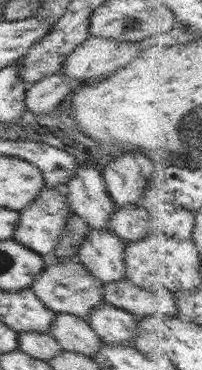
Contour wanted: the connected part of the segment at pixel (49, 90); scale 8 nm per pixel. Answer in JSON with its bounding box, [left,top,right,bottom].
[25,69,73,113]

